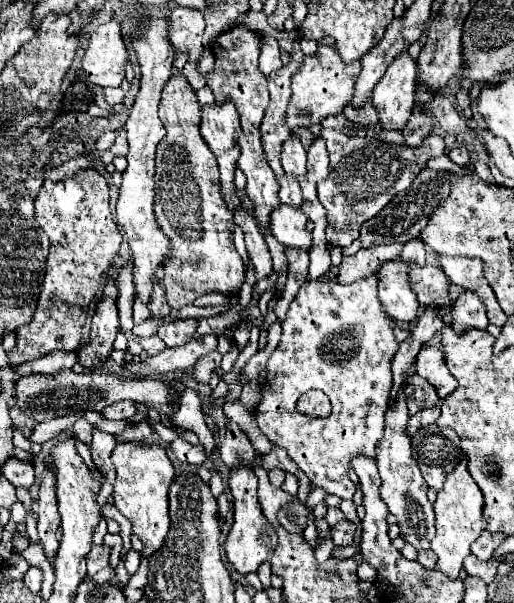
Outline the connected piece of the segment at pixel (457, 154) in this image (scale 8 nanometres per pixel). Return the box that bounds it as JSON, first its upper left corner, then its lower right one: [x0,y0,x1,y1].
[449,147,471,165]

